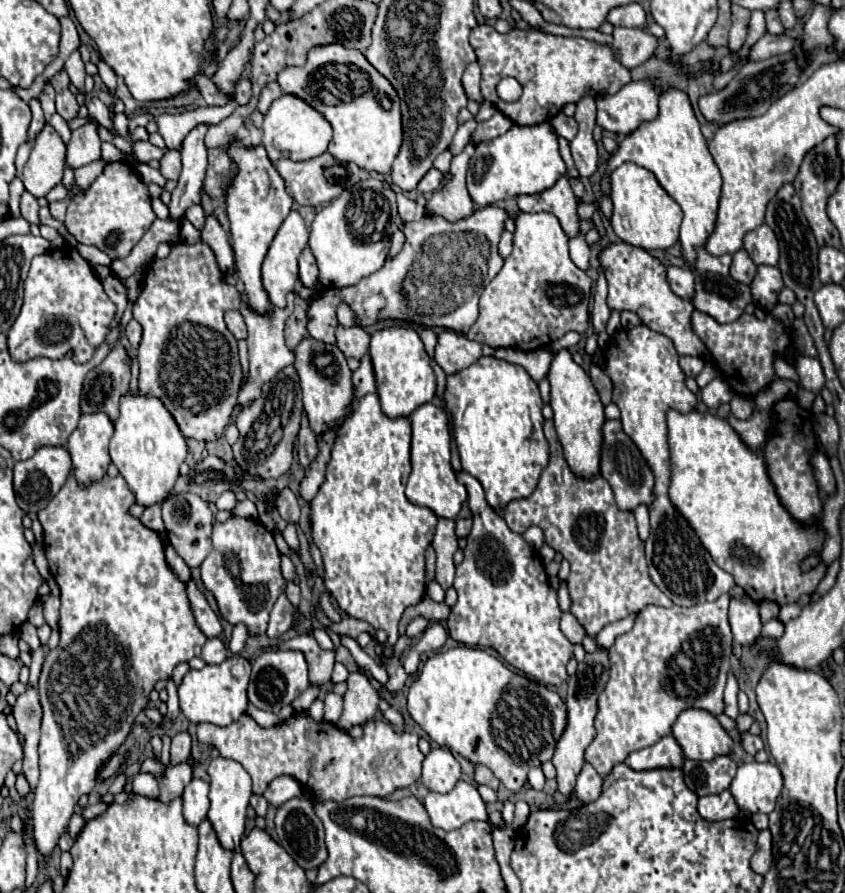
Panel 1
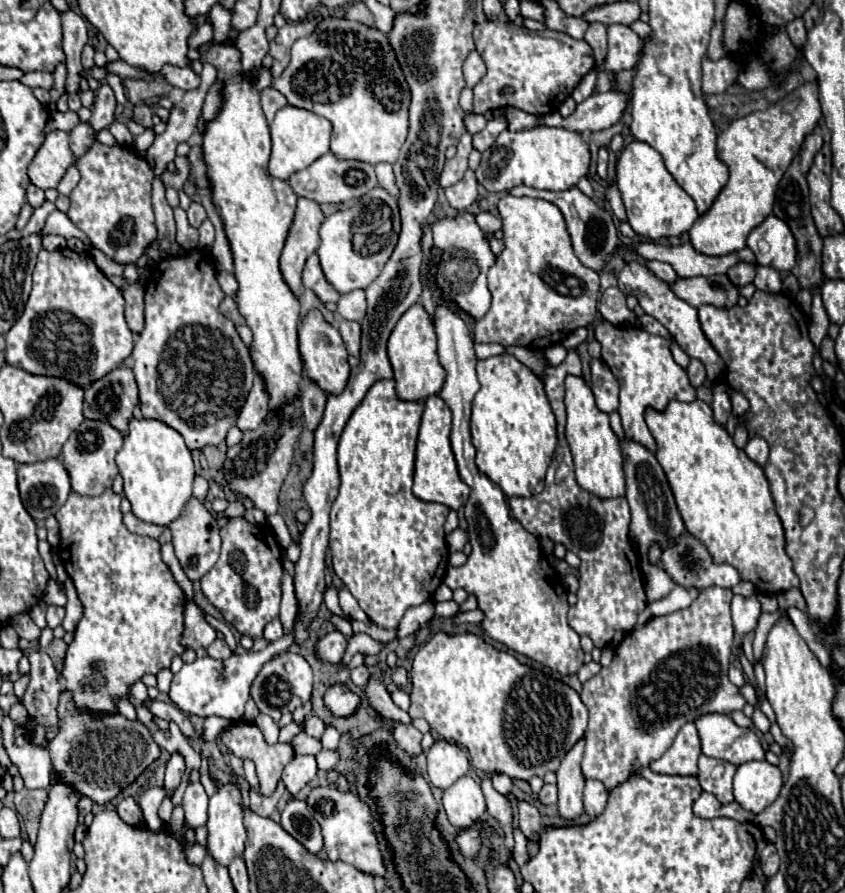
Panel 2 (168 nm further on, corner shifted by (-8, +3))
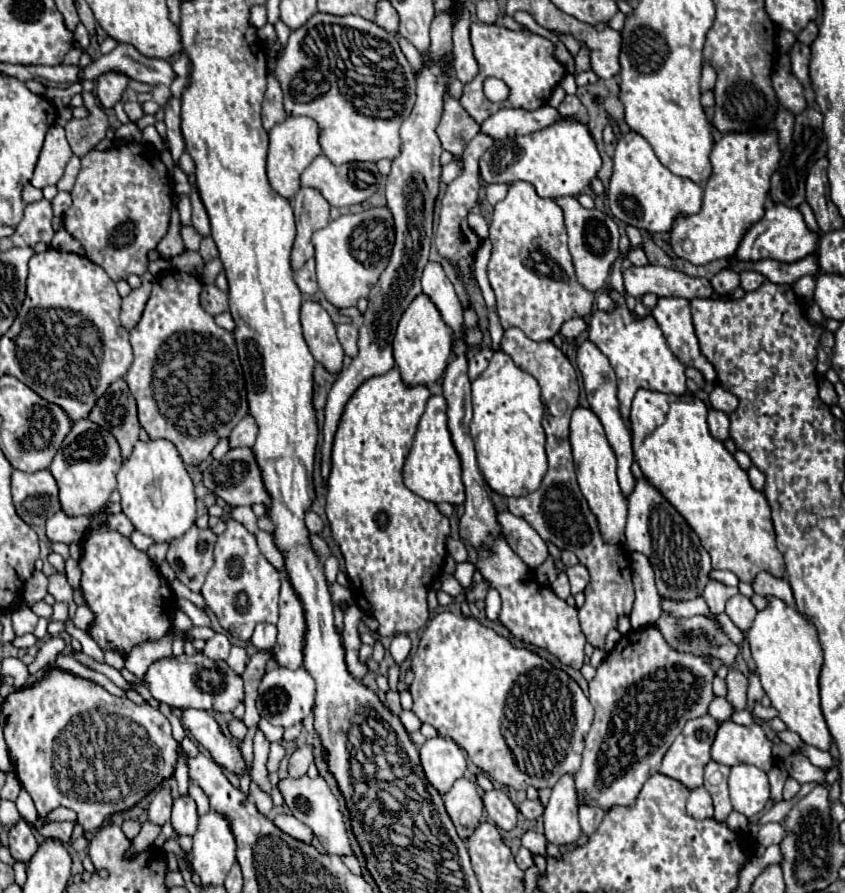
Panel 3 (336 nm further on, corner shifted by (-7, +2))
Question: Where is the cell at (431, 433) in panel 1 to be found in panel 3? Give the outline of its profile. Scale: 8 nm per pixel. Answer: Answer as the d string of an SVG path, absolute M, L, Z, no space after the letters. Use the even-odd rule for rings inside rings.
M431 396L427 402L427 408L419 420L417 434L413 438L413 446L405 458L403 480L411 492L429 502L449 502L453 506L461 506L465 502L465 488L461 482L461 460L447 428L447 402L443 396Z

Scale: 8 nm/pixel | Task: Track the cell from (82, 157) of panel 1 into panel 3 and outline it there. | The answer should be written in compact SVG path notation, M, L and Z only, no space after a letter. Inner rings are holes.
M111 70L107 74L101 74L97 78L97 96L101 100L101 106L103 108L113 108L121 100L121 96L127 88L127 82L129 82L129 78L125 74L115 72L115 70Z

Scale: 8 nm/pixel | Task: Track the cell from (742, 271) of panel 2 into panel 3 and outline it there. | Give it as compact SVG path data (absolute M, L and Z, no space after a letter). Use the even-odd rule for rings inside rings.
M725 268L711 278L711 286L717 294L729 294L739 286L739 274L731 268Z

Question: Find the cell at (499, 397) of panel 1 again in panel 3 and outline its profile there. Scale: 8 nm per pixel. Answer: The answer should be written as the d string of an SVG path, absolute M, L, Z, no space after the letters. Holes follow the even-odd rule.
M497 350L487 366L487 370L473 382L473 420L469 424L469 434L475 442L477 466L487 482L487 486L505 496L519 498L529 492L535 492L547 472L547 456L545 456L545 432L543 432L543 404L539 398L539 384L535 378L513 364L513 360Z

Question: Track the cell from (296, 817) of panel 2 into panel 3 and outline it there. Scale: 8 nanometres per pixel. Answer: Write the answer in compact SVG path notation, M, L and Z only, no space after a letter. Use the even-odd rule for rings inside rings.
M281 814L281 816L277 816L277 818L273 820L273 824L275 824L279 830L283 830L285 834L289 834L289 836L301 840L301 842L307 842L307 844L309 844L309 842L313 840L311 828L305 826L303 822L299 822L293 814Z

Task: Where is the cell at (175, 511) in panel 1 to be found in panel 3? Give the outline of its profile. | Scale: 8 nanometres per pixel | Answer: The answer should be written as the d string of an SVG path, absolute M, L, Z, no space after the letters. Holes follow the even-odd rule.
M191 526L187 534L173 540L167 552L167 562L175 570L177 580L185 584L191 592L199 592L207 572L213 566L213 546L217 536L207 528L199 530Z

